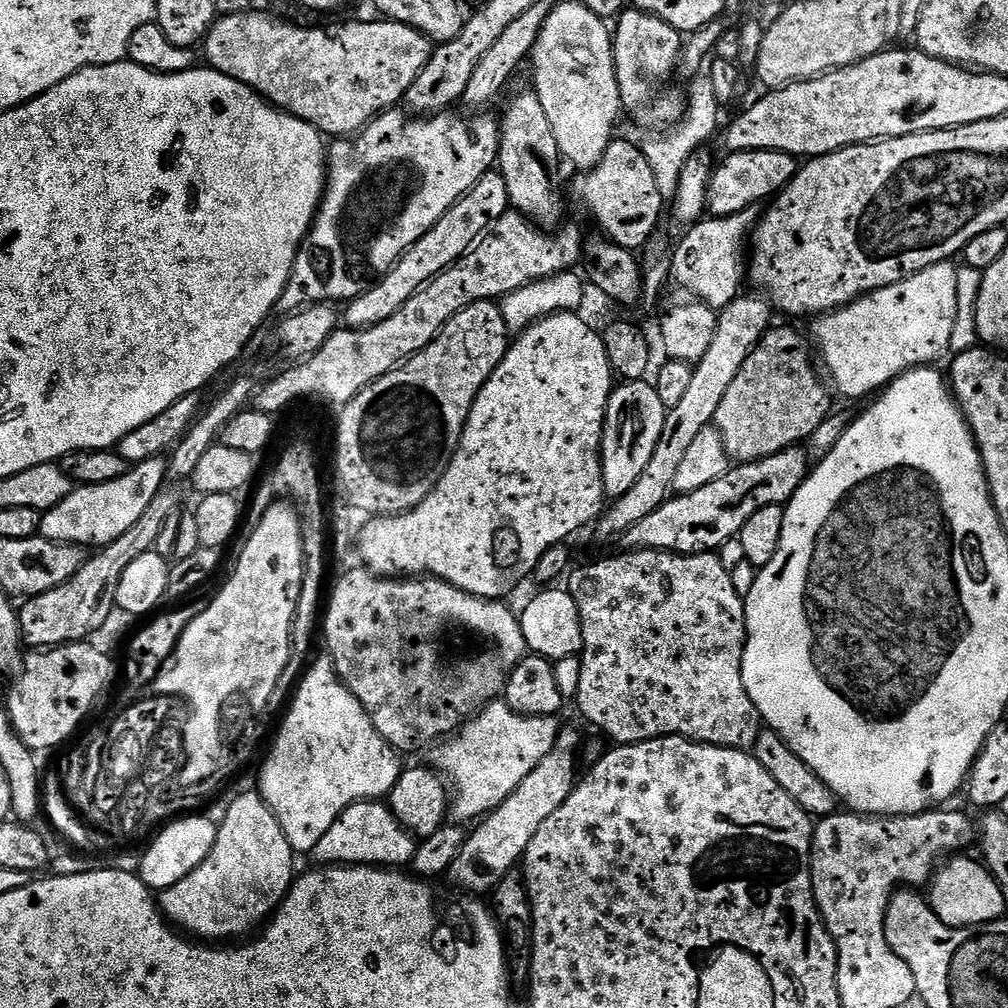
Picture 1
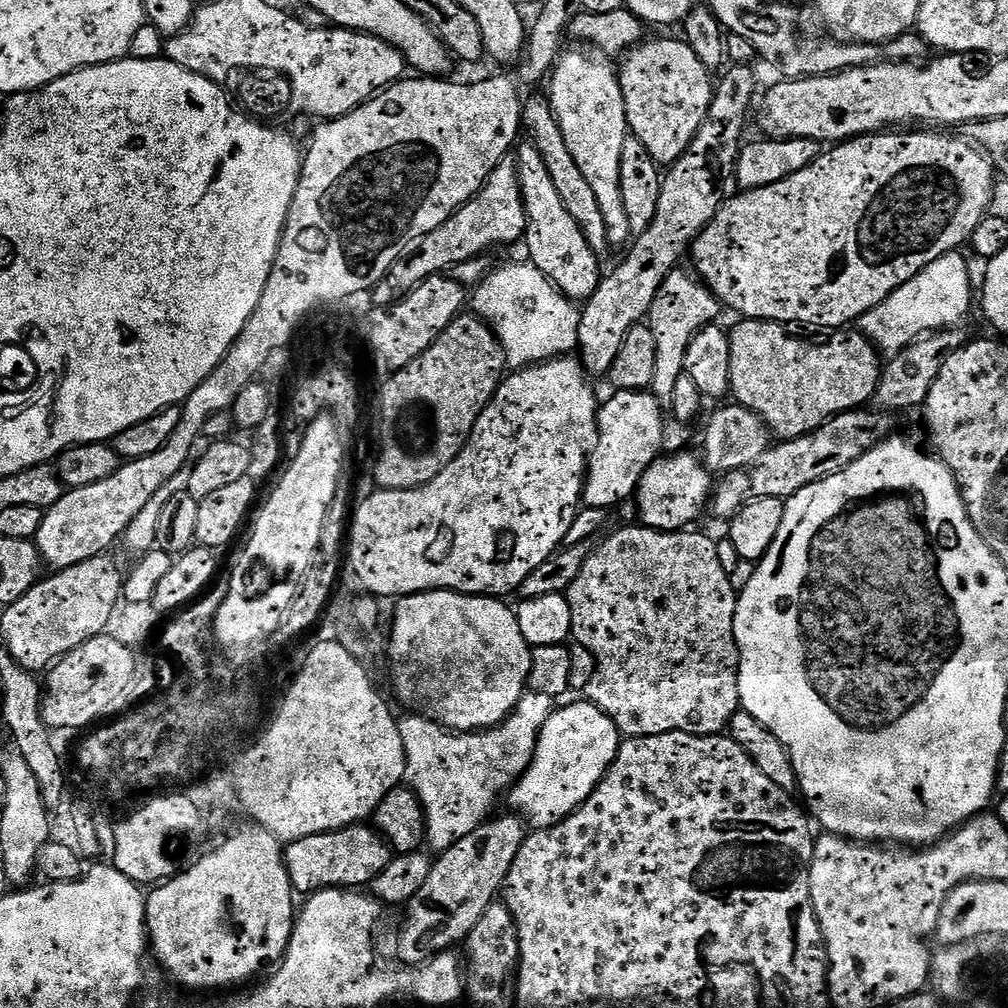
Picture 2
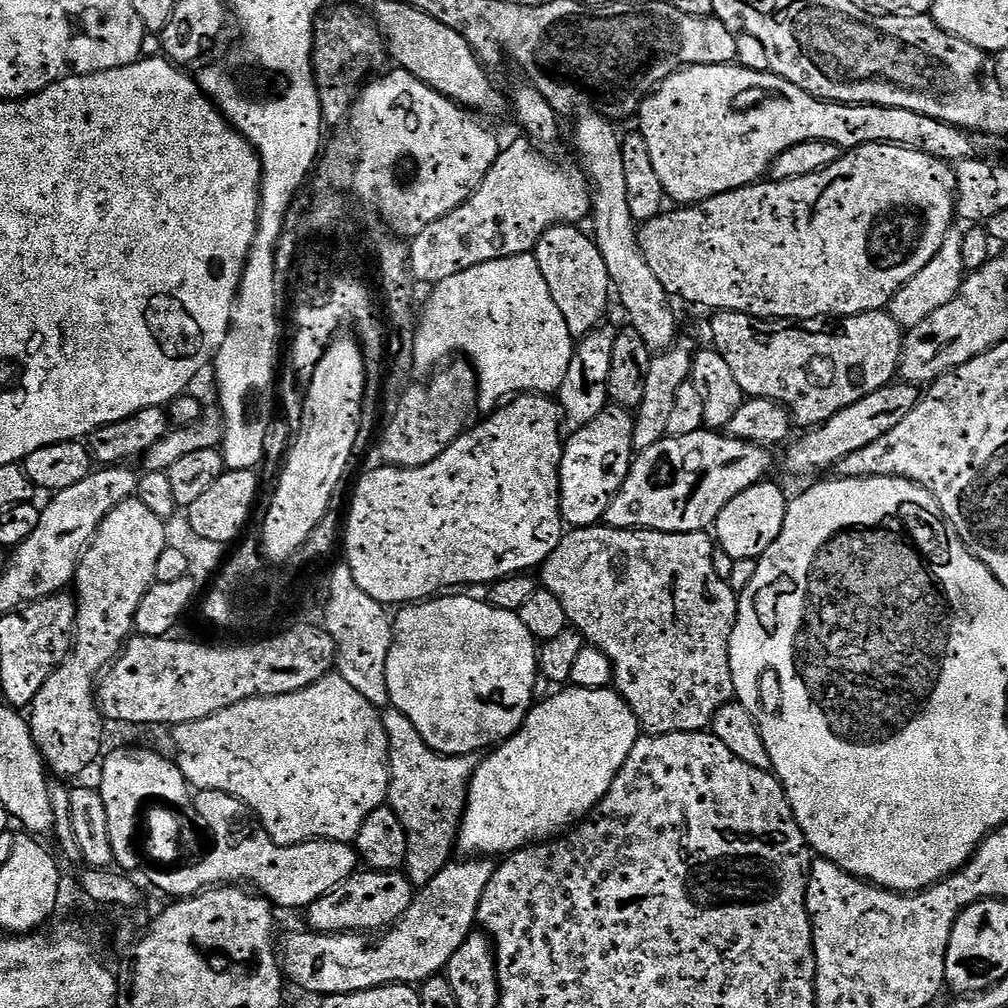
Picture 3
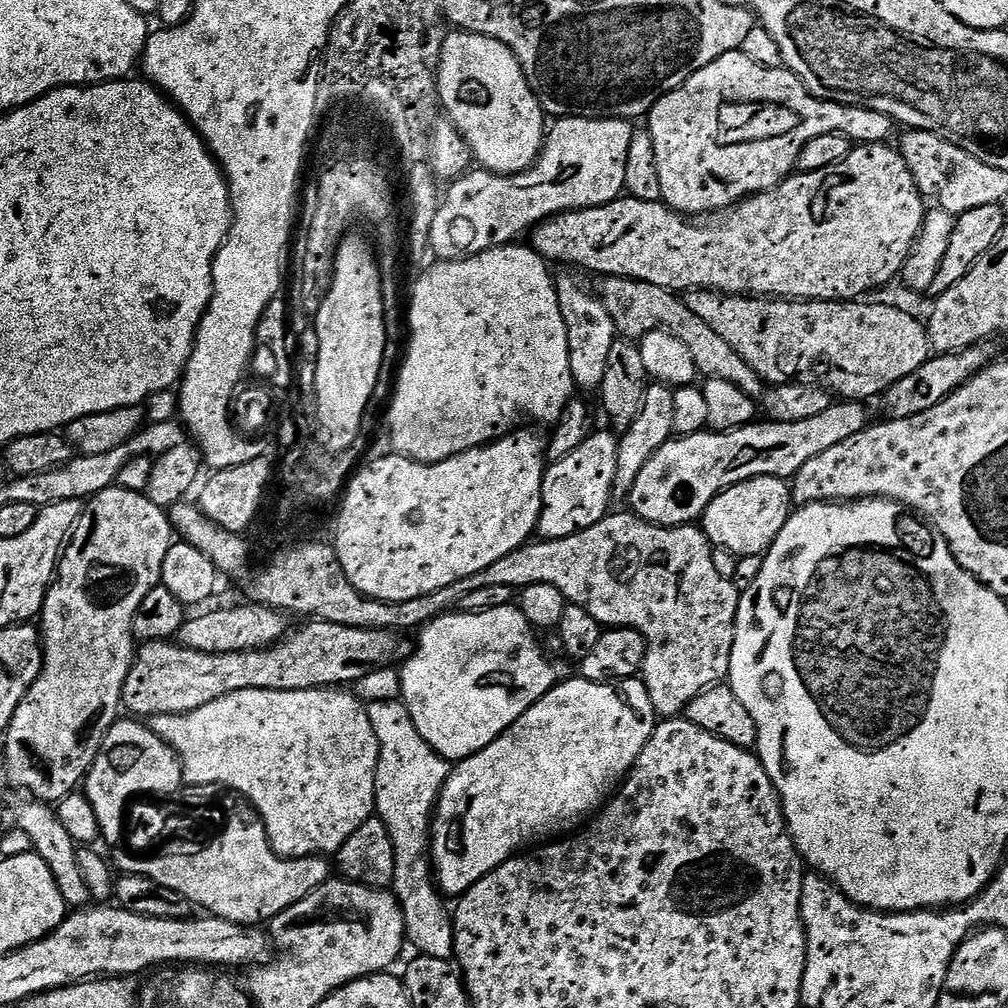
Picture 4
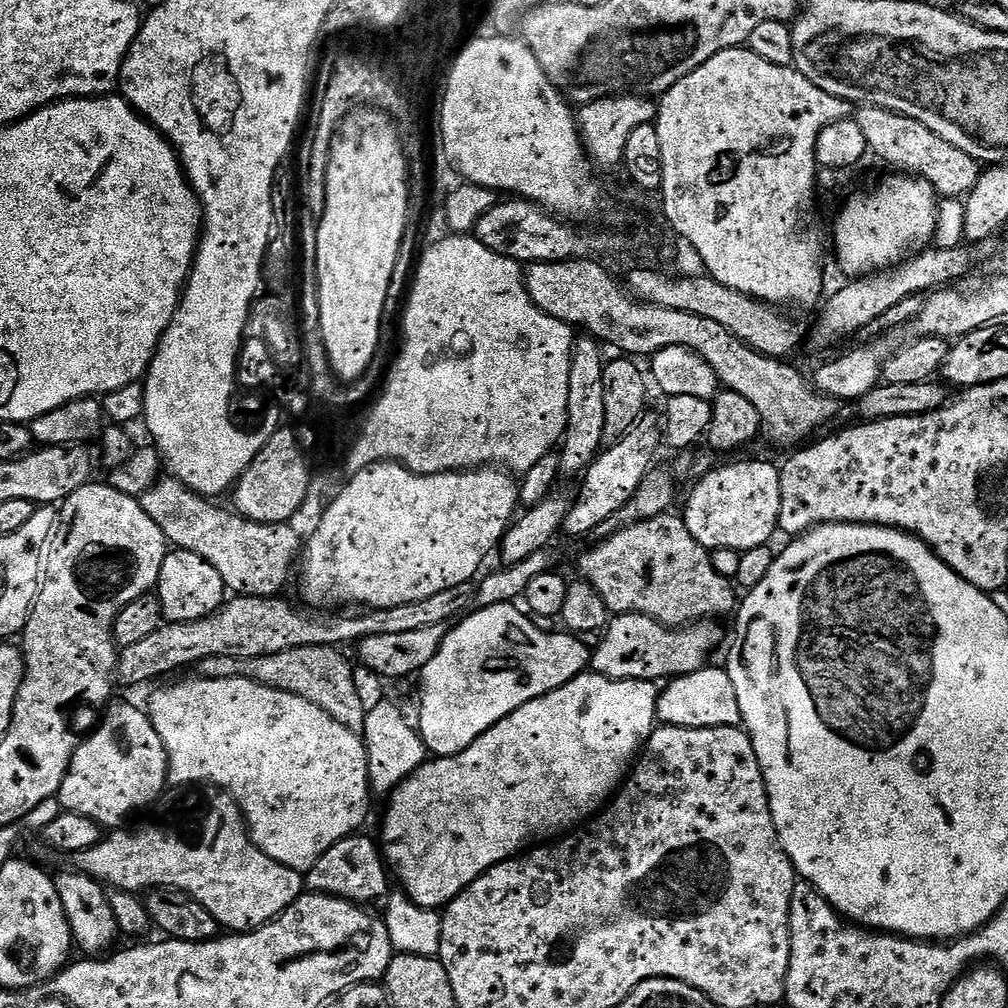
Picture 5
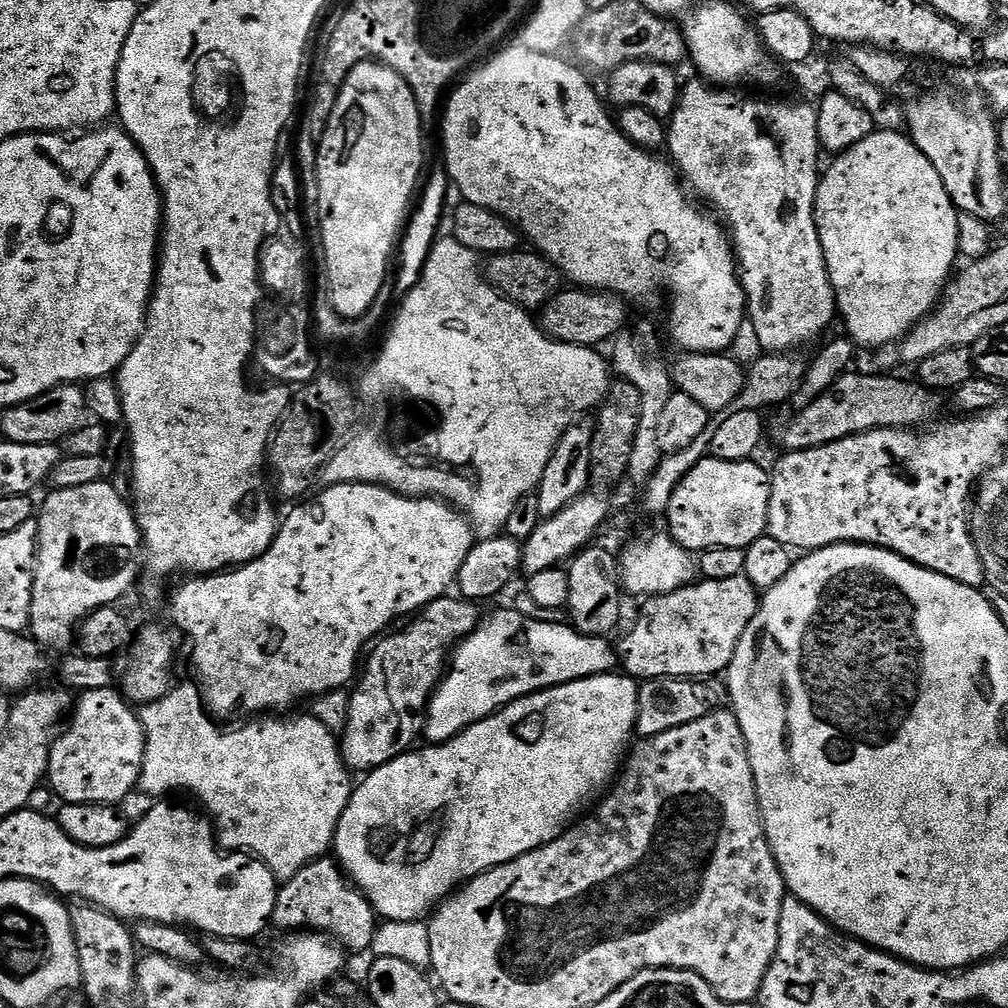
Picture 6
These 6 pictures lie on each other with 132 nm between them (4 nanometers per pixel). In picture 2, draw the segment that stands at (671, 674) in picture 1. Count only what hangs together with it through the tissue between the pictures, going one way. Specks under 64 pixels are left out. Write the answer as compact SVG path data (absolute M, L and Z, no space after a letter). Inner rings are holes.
M635 526L620 528L609 540L601 542L588 553L586 562L568 587L566 594L570 602L572 636L575 643L586 646L596 659L596 672L590 678L586 689L586 698L598 710L602 710L621 730L625 737L657 736L667 732L685 732L695 736L719 736L731 725L736 712L741 711L738 694L738 674L740 673L740 649L736 646L734 618L738 593L731 588L729 569L720 561L720 552L716 544L704 532L681 530L679 532L659 532L653 528Z

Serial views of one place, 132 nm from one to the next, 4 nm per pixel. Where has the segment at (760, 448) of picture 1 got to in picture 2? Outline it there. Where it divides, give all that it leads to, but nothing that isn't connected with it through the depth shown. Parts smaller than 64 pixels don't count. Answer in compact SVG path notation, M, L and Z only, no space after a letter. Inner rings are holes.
M777 320L739 321L730 328L730 396L746 410L758 414L769 433L781 441L807 436L842 412L860 410L873 399L880 385L882 356L859 330L793 330Z

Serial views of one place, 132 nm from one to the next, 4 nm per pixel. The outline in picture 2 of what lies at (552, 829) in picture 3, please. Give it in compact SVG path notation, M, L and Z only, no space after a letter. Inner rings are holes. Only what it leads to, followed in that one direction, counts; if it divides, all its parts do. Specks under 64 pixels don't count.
M587 698L577 704L557 707L551 718L542 726L534 758L520 779L512 785L506 801L513 813L519 815L529 829L539 830L558 826L584 805L586 798L608 773L622 743L622 733L617 724Z

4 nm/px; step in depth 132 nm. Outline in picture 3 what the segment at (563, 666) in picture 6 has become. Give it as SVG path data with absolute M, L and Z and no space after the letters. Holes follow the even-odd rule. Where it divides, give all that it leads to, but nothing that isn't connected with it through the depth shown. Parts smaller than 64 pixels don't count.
M444 594L439 598L429 598L411 606L401 607L397 611L400 613L395 613L392 620L393 640L386 666L386 680L389 682L391 707L406 714L406 718L410 718L410 722L414 722L414 730L418 730L418 734L422 734L424 741L433 750L441 752L444 756L470 756L491 750L509 740L520 729L524 719L528 717L528 712L534 703L534 686L538 682L538 642L532 637L530 630L526 630L526 626L522 626L519 612L498 610L483 599L480 601L475 600L472 596L456 595L460 594Z

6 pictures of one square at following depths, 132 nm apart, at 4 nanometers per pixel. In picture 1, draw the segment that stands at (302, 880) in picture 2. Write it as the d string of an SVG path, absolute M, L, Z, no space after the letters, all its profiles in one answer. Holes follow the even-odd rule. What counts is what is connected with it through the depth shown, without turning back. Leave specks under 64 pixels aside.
M364 800L347 808L314 846L311 859L320 866L367 866L404 870L411 865L418 841L396 819L387 803Z

